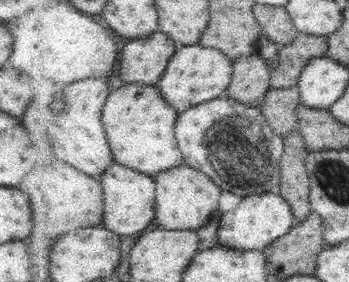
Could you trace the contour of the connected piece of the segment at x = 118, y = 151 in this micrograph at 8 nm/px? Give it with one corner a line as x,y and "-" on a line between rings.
138,82
115,89
106,100
104,111
102,121
106,121
106,135
116,163
151,176
185,164
176,134
179,112
155,84

